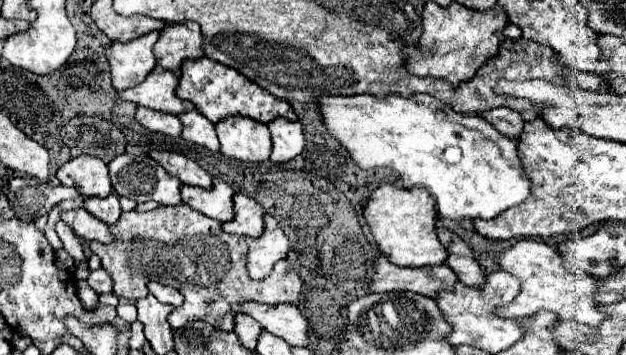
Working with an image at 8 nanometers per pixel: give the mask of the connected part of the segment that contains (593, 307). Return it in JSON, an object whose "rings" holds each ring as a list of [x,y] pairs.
{"rings":[[[521,239],[511,249],[507,249],[501,259],[501,269],[521,279],[521,293],[507,305],[497,311],[497,315],[523,319],[535,315],[539,311],[551,311],[559,315],[559,319],[573,319],[581,321],[589,327],[601,325],[605,313],[599,311],[599,303],[595,301],[597,295],[597,279],[589,273],[571,273],[565,267],[565,259],[561,253],[545,243],[533,239]]]}

